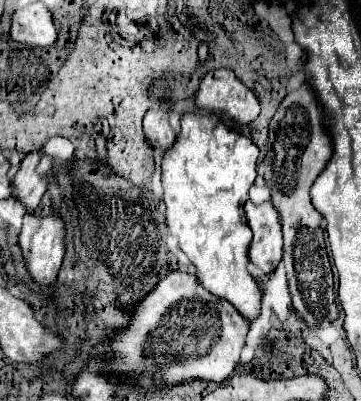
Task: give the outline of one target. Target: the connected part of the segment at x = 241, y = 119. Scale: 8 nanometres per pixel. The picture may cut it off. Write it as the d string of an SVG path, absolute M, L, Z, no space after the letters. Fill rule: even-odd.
M230 69L208 71L200 81L194 103L198 109L220 113L240 125L248 125L260 115L258 97Z

